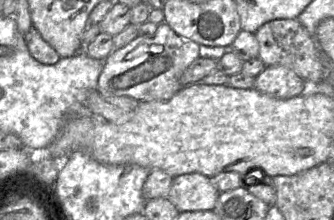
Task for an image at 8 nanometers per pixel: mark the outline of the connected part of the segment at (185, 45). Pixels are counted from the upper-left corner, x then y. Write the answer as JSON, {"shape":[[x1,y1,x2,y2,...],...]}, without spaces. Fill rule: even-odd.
{"shape":[[162,22,152,37,143,37,145,47,136,47,135,53,129,56,129,44,113,49,103,61,103,68,98,77,96,90,105,96,127,96,137,101,164,101,170,99,183,87,181,75,186,68,199,56,200,45,187,38,177,35,171,27],[148,49,154,52,149,56,138,56,137,52]]}

